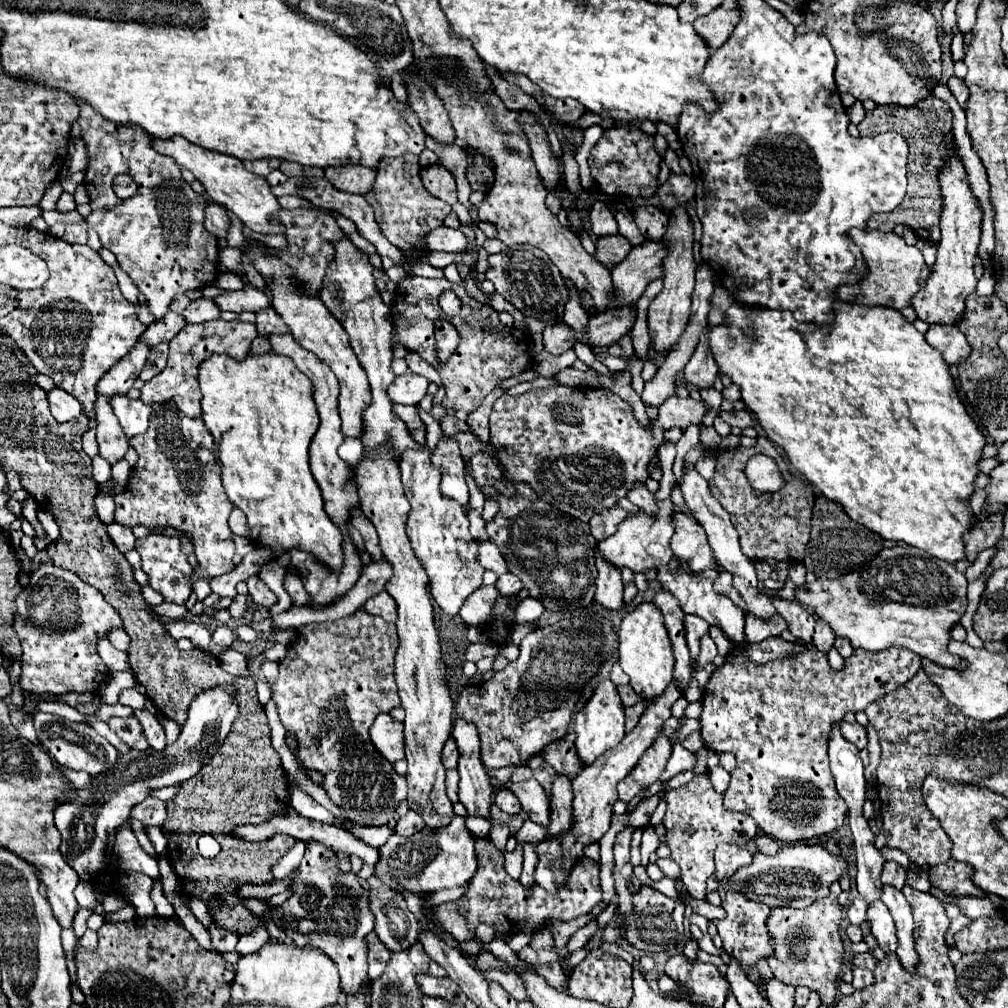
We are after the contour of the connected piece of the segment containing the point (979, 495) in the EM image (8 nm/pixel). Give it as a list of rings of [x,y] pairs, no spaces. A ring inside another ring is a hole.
[[[977,489],[969,499],[970,507],[973,512],[979,516],[982,511],[986,499],[986,492],[984,489]]]

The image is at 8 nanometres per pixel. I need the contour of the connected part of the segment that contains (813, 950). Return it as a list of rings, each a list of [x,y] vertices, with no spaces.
[[[826,896],[816,900],[806,910],[794,908],[774,908],[768,918],[768,930],[774,936],[774,956],[768,958],[768,966],[784,984],[806,986],[820,992],[824,1004],[832,1004],[838,992],[838,974],[844,960],[844,946],[838,934],[842,922],[842,906],[836,896]]]

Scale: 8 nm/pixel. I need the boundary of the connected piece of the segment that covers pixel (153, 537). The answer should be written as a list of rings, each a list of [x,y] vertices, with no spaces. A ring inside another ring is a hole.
[[[148,534],[142,540],[136,540],[136,552],[142,556],[142,570],[148,574],[150,586],[164,596],[166,602],[174,604],[186,604],[190,596],[190,574],[192,566],[188,564],[186,556],[180,552],[180,542],[176,536],[164,536],[164,534]]]

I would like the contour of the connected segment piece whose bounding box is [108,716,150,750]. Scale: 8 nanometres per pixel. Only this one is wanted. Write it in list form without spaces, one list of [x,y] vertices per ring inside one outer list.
[[[130,716],[130,718],[110,718],[108,726],[130,748],[134,748],[134,750],[146,750],[146,748],[150,748],[148,740],[142,734],[142,726],[140,726],[140,722],[134,716]]]

